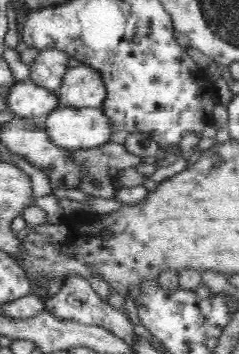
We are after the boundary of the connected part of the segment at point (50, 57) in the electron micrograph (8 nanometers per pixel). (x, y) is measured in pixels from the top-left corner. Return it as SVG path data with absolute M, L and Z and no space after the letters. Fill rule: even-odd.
M45 48L39 51L34 63L30 66L31 81L58 92L69 70L70 58L66 51L56 48Z

